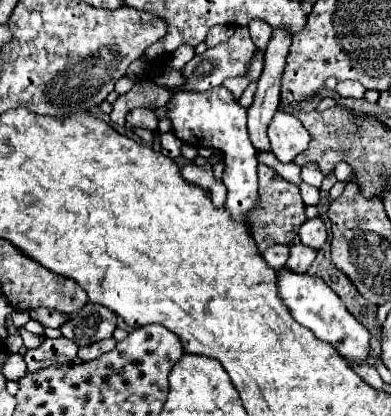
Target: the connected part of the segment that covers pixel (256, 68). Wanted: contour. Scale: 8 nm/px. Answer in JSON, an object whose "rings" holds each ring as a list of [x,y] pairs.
{"rings":[[[255,52],[255,56],[253,56],[253,64],[251,64],[251,68],[249,68],[247,78],[257,80],[257,78],[261,76],[261,72],[263,72],[263,54],[261,54],[261,52]]]}

